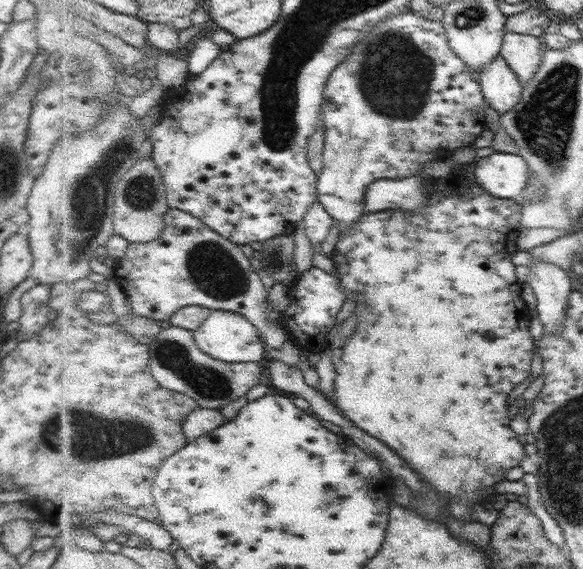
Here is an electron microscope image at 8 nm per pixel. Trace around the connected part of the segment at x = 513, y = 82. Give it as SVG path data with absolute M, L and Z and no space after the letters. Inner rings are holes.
M503 54L479 76L485 98L500 115L508 113L522 101L524 84L515 71L512 71L512 67L504 61Z

